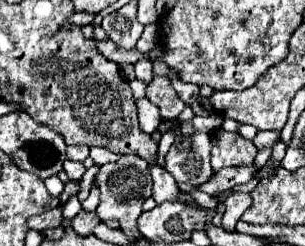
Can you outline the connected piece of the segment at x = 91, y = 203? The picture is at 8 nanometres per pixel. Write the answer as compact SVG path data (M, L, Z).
M93 183L93 187L91 187L91 193L89 193L89 196L86 198L86 200L81 203L83 210L95 211L99 203L99 197L100 191L97 189L97 185Z

